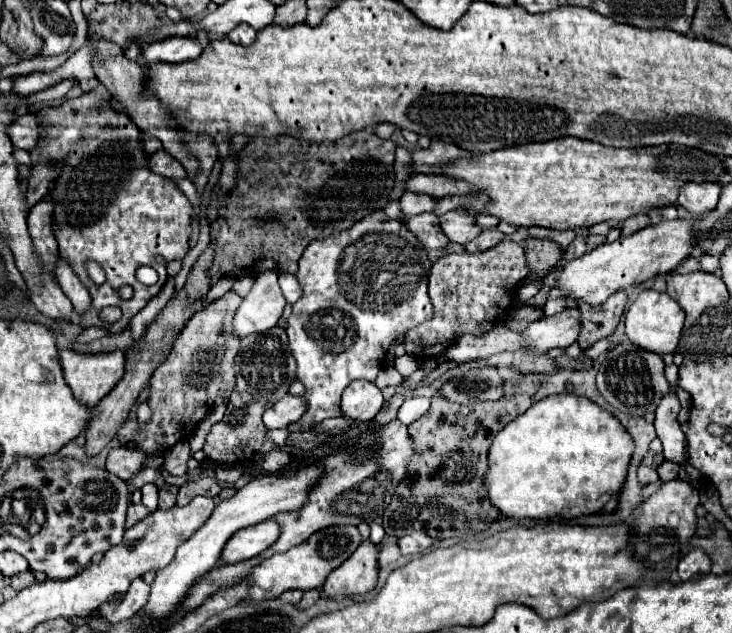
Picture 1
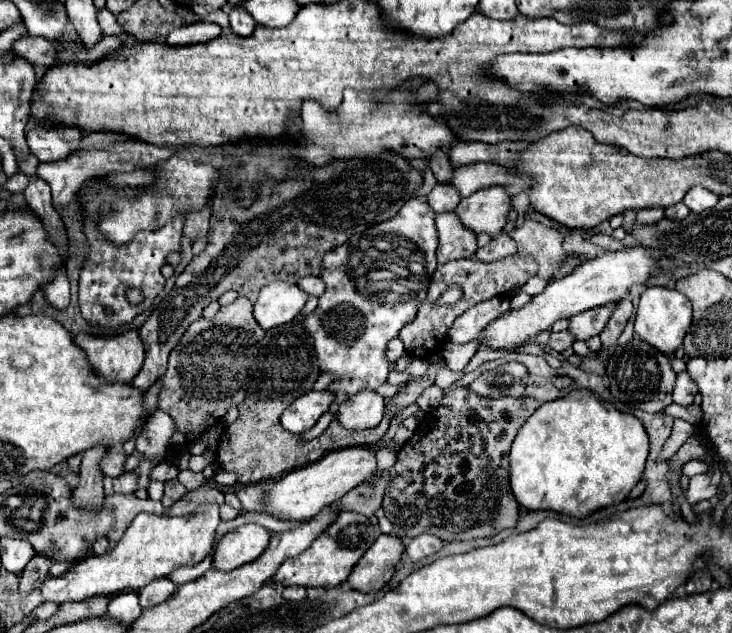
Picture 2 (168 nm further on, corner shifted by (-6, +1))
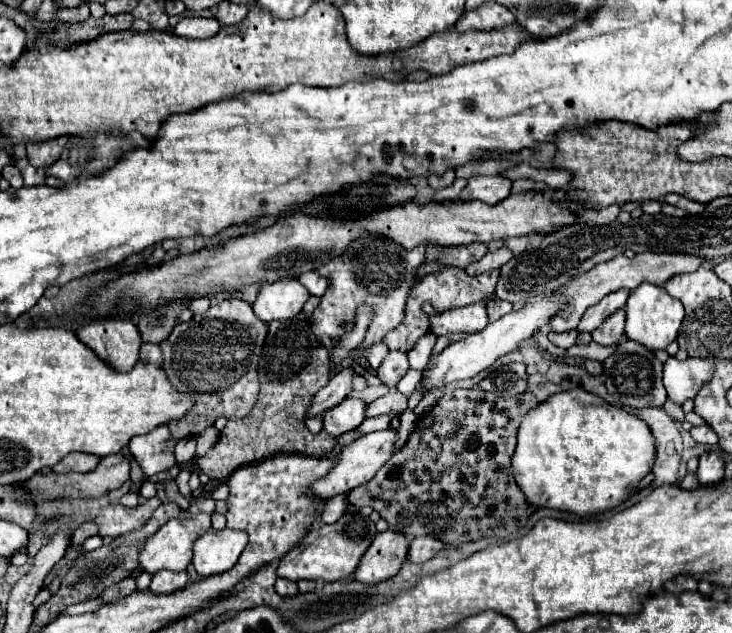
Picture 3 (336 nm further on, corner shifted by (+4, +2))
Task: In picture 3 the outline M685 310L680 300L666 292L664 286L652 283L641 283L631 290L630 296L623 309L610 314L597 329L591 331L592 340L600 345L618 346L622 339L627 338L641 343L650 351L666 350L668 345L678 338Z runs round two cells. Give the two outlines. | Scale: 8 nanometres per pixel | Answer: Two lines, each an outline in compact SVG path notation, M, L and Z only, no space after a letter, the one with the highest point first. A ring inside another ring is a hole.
M641 283L631 290L625 306L625 336L635 343L641 343L650 351L666 350L678 338L685 310L680 300L666 292L664 286Z
M625 308L610 314L597 329L591 331L592 340L600 345L615 345L625 336Z

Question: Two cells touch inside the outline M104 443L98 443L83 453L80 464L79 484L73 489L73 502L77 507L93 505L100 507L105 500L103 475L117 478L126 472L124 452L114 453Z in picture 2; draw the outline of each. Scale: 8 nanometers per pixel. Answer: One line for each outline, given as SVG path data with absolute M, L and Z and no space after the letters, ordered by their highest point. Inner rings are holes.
M98 443L93 448L88 448L83 453L82 463L80 464L79 484L73 489L73 502L77 507L93 505L100 507L105 500L103 490L103 473L100 469L100 462L104 454L109 452L109 447L104 443Z
M107 452L100 462L101 472L105 476L112 477L112 479L117 478L126 472L124 468L126 458L128 458L128 456L124 452Z

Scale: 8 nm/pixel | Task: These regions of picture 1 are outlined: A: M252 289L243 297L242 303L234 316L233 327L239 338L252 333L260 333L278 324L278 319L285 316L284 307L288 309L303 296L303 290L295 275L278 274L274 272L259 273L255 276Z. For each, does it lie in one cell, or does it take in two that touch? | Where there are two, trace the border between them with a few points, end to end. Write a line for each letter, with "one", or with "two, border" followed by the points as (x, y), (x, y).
A: two, border (279, 276), (278, 286), (288, 306)

